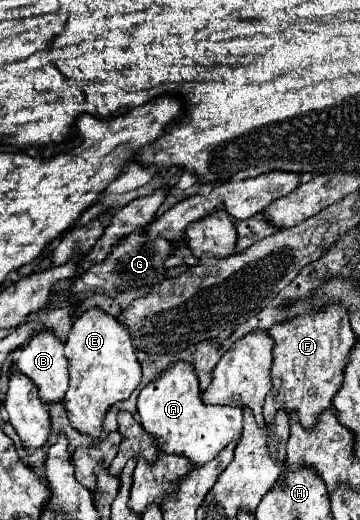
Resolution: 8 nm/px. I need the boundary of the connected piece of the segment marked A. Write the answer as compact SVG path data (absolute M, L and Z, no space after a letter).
M178 360L164 368L138 396L138 416L144 430L158 438L160 450L184 454L192 464L212 460L224 446L242 434L242 410L236 406L208 406L198 388L198 376L192 362Z

